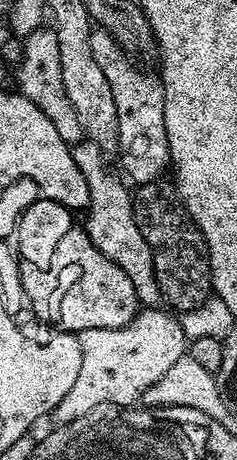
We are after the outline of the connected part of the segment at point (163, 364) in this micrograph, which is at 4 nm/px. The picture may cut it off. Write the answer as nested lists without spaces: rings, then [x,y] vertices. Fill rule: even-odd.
[[[148,306],[145,312],[144,309],[137,311],[135,318],[121,328],[91,328],[78,333],[82,350],[82,370],[78,370],[78,379],[74,381],[74,386],[70,386],[66,398],[62,398],[58,406],[54,406],[50,414],[51,420],[58,424],[70,424],[74,420],[82,419],[95,408],[102,407],[103,404],[135,405],[143,401],[146,390],[150,390],[150,386],[154,386],[154,382],[158,382],[158,378],[162,378],[166,370],[170,370],[174,362],[178,362],[178,358],[186,355],[185,325],[181,321],[179,324],[171,311],[163,307],[160,307],[161,309],[152,307],[156,306]]]

